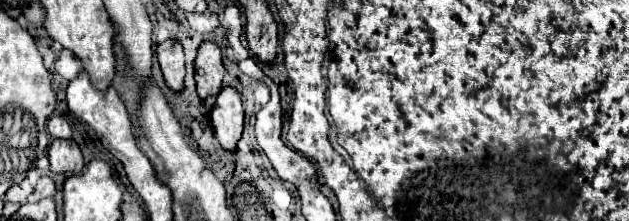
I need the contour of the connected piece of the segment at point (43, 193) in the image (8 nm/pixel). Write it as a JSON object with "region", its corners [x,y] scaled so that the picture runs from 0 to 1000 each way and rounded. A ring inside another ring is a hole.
{"region":[[[65,801],[56,837],[56,900],[68,900],[68,891],[84,891],[87,882],[87,828],[81,801]]]}

